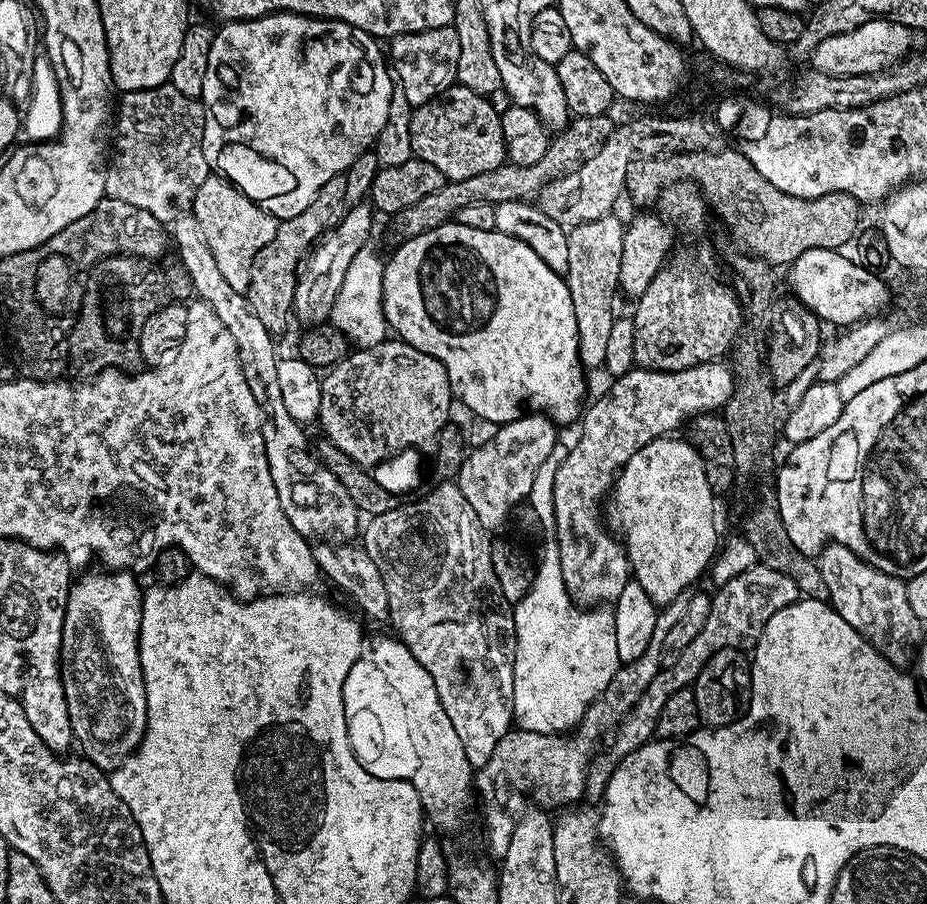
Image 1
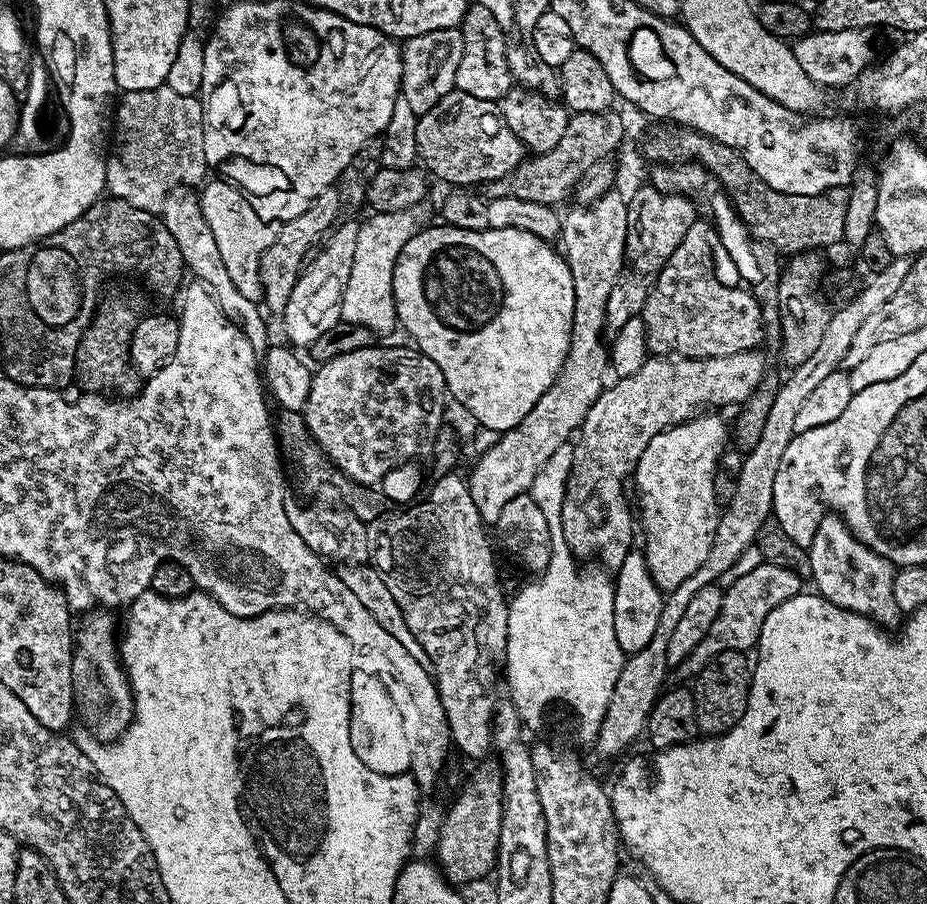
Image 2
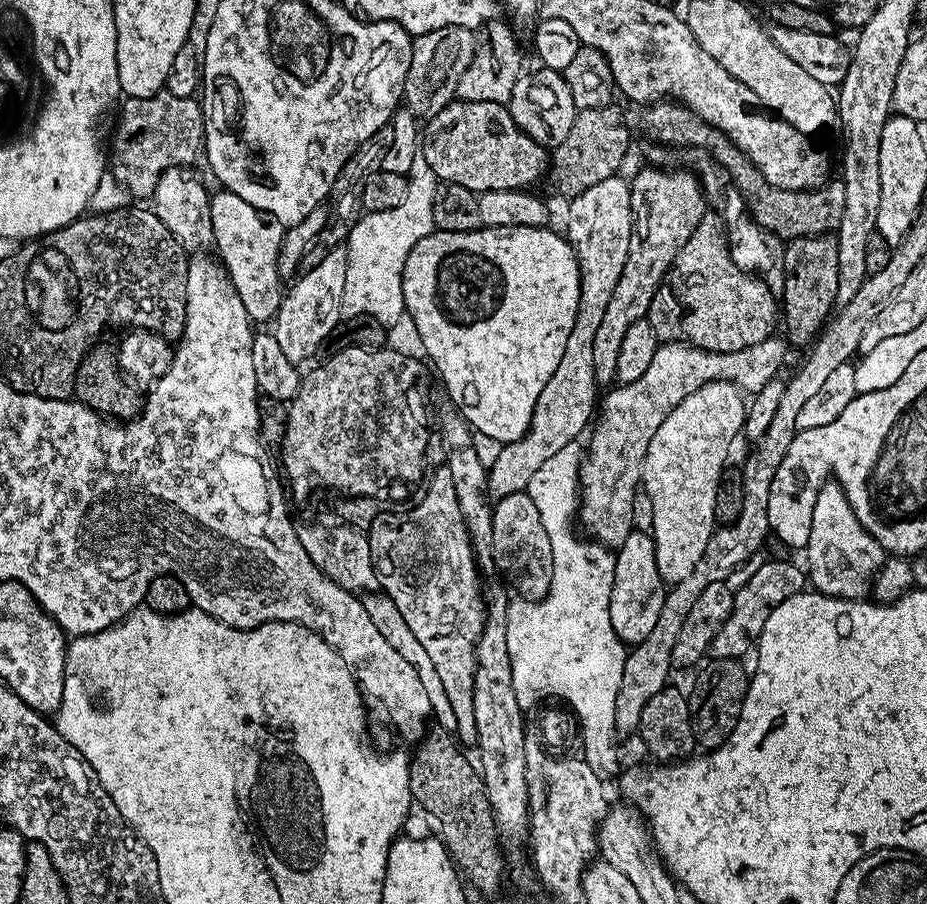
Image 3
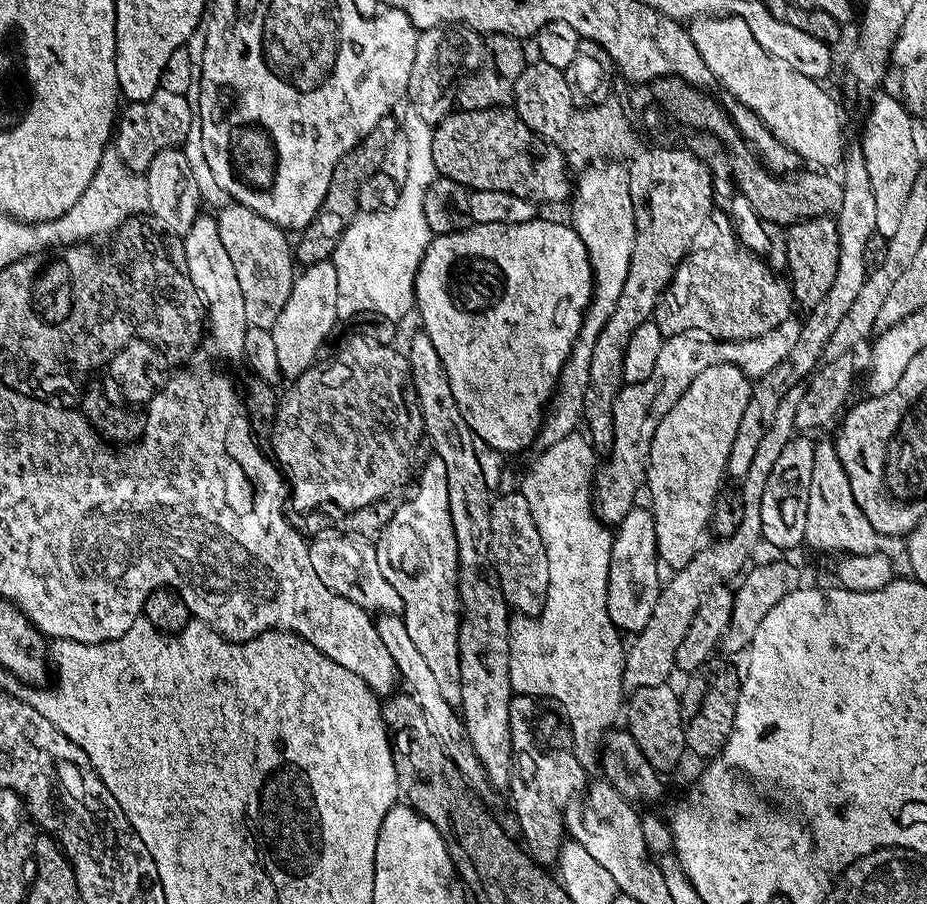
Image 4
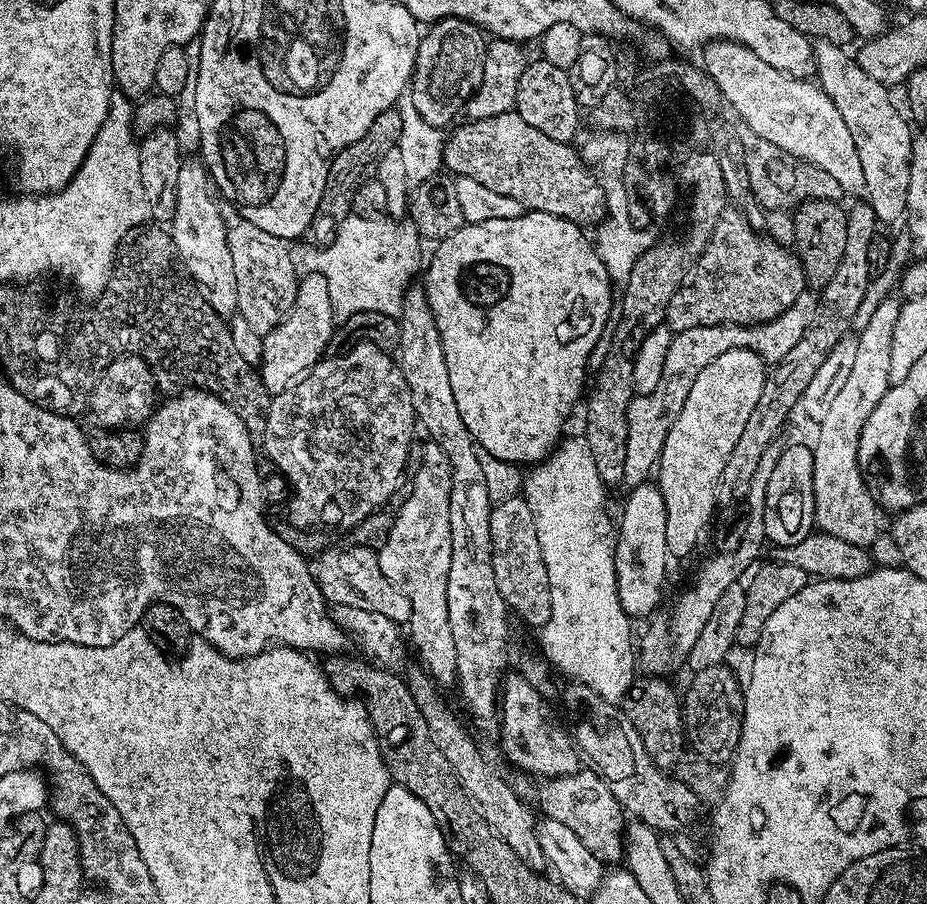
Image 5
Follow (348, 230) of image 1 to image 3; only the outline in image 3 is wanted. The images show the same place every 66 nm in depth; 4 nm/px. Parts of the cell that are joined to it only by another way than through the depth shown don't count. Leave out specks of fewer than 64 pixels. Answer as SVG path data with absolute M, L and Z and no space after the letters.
M343 247L332 248L304 277L301 275L293 288L289 287L285 291L284 299L280 302L280 308L276 312L274 321L274 335L278 346L282 346L282 354L286 354L286 358L290 358L290 362L294 365L303 365L303 360L308 360L317 351L321 351L324 339L330 334L330 330L334 330L336 325L342 319L342 294L346 290L346 262L348 261L348 253Z

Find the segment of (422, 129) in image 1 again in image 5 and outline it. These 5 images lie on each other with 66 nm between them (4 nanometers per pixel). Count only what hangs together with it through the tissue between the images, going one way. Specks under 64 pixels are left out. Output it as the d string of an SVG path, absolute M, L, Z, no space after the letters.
M515 110L506 114L494 114L494 118L464 122L453 136L447 137L443 167L453 177L474 178L474 182L481 186L515 198L517 202L522 202L525 210L554 214L581 226L599 224L607 212L606 189L596 180L592 169L587 167L577 149L571 143L563 144L554 138L546 138L542 130L534 130L534 126L530 126L530 122L526 122L526 118L522 118Z

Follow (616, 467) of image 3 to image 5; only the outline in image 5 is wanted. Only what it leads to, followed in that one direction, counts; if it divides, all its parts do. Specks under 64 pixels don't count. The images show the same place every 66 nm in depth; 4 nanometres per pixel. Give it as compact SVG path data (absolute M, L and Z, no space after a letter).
M806 290L778 318L767 320L764 324L745 326L743 324L711 324L698 326L690 330L675 333L670 342L670 351L666 353L666 362L662 369L662 379L658 386L650 390L650 394L633 395L628 407L628 433L626 434L626 470L623 487L631 490L645 483L648 476L660 463L662 446L666 442L666 434L670 434L670 426L674 426L674 418L682 414L682 406L686 406L686 398L690 395L690 386L694 386L694 378L718 358L718 354L726 354L726 350L748 348L757 352L765 365L775 366L790 350L794 350L802 334L806 334L806 326L814 319L814 310L818 296L815 291Z

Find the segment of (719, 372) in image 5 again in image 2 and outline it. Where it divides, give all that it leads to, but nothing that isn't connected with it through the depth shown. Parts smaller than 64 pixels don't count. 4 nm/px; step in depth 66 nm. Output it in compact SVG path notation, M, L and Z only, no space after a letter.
M697 414L692 419L685 420L682 424L675 424L665 432L654 434L654 438L650 438L650 446L646 446L646 450L642 450L642 458L638 458L636 463L634 484L636 480L636 488L640 491L640 512L644 515L644 545L642 545L642 551L654 582L659 586L660 591L665 594L672 592L678 586L682 586L682 582L686 582L686 578L690 578L690 574L694 574L694 570L698 570L698 566L702 566L702 562L706 562L706 554L710 554L710 542L714 542L714 530L720 521L721 509L714 498L714 474L716 473L716 461L726 450L727 444L724 443L727 442L728 436L730 440L730 428L729 425L728 428L724 425L722 417L704 415L708 414Z

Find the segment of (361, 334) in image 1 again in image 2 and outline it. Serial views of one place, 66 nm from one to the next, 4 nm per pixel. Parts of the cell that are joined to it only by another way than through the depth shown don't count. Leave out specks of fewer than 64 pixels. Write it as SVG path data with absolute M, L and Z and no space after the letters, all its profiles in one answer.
M415 211L377 212L369 215L368 221L363 221L358 230L358 247L354 249L354 266L350 266L350 282L346 282L344 297L340 299L340 315L343 323L357 324L369 328L373 334L380 334L394 324L394 305L392 302L392 279L394 266L398 262L398 254L406 242L421 227L422 221L416 217Z

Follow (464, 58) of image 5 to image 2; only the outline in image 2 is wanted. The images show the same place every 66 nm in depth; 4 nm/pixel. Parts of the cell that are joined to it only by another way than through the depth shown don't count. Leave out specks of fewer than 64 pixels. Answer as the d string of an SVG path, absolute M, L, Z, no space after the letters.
M447 28L446 30L430 30L430 34L418 34L403 41L400 49L402 58L402 78L400 79L400 91L402 99L410 102L410 110L421 116L426 114L446 94L450 94L456 87L456 75L458 66L462 62L462 34L459 28Z

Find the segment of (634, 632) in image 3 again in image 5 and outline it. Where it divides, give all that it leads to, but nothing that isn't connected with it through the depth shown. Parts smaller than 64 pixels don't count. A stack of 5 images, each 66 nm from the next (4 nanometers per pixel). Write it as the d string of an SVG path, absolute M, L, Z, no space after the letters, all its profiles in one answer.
M645 482L627 493L628 501L624 504L624 513L618 516L616 532L616 585L618 586L618 602L622 602L622 610L630 618L636 616L651 617L660 604L660 595L664 592L664 567L670 561L670 553L666 546L666 502L662 502L662 494L655 483Z

